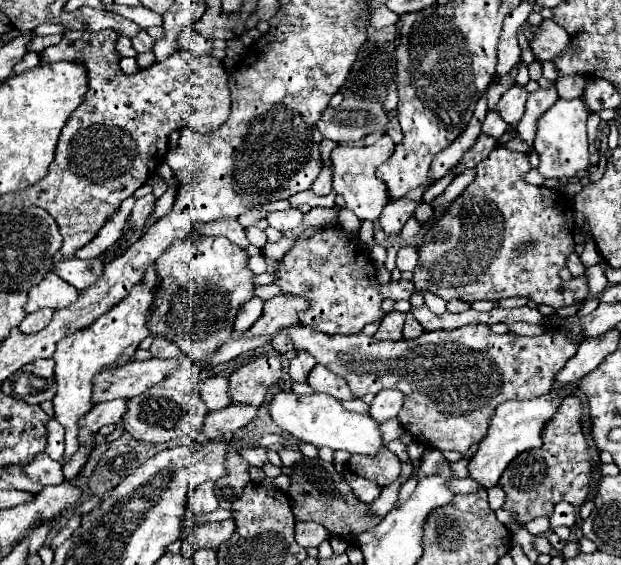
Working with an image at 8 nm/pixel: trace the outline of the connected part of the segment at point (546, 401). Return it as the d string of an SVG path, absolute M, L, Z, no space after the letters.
M572 383L566 385L562 391L558 391L558 397L550 397L550 393L540 395L536 399L526 399L526 401L506 401L502 405L496 407L496 415L490 421L490 429L488 435L484 437L484 441L480 441L478 451L472 455L470 459L470 477L484 483L486 489L494 487L500 479L500 475L504 473L504 469L508 467L508 463L522 451L532 449L532 447L540 447L542 445L542 429L544 425L550 421L550 417L558 411L562 399L566 395L572 395L574 389L580 383Z

